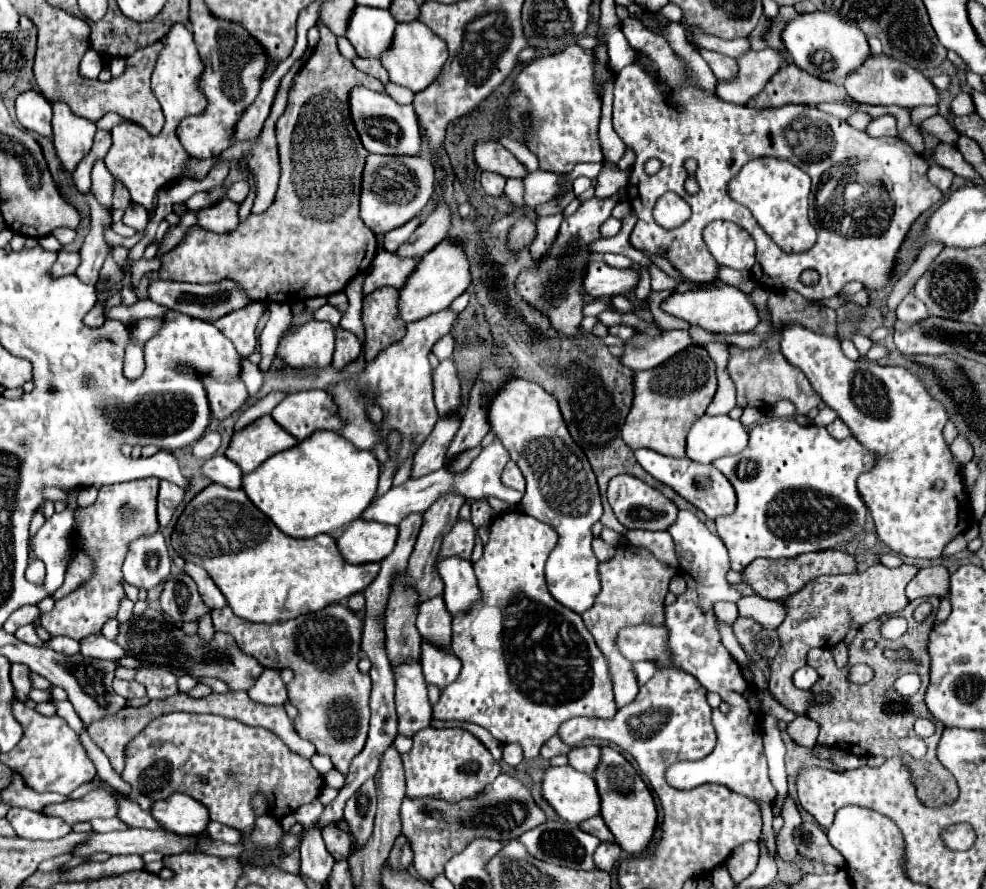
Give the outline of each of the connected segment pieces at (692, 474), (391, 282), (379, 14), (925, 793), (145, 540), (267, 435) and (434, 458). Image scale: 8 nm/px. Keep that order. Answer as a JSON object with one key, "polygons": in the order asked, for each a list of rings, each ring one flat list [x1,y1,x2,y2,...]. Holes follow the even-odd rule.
{"polygons":[[[636,449,634,451,636,461,642,465,642,469,646,469,654,479,662,481,664,485,672,487,678,495,682,495,686,501,690,501,694,507,698,507,702,513,706,513,706,517,716,519,720,515,728,515,734,511,734,489,728,483,728,479,714,467,714,465,702,465,702,463,694,463,688,457,684,459,674,459,674,457,666,457,660,455,652,449]],[[380,249,374,257,372,263,372,271,364,277,362,283,362,295,370,295,376,289,382,287,400,287,404,285,404,277,408,277,408,273,412,273,412,269,416,267,416,259,400,259,396,255,392,255,386,249]],[[356,5,346,25,346,37,360,57,380,57,388,43,392,43,394,27,396,19,388,9]],[[936,725,936,733,926,739,927,752,922,759,912,759,902,755,916,785,916,795,926,807,942,807,952,805,958,799,958,785,954,777,940,765,936,759,936,745,940,741,940,733,944,727]],[[158,531,152,537,142,537,132,541,132,547,128,549,128,555,122,565,122,573,126,583,138,587,138,589,154,589,156,585,164,583,170,575,170,557,164,543,162,533],[156,557,158,567,150,569,148,561]],[[264,415,246,425,242,431,232,433,224,455,234,461,242,469,242,473,252,473,274,453,280,453,294,445,296,439,280,429,270,415]],[[460,417,438,419,434,431,428,435,428,441,424,441,424,445,420,445,420,449,414,455,414,463,412,463,412,471,410,471,412,479,420,479,424,475,434,473,436,469,444,467,446,449,450,445,452,437,456,435,458,427,460,427]]]}

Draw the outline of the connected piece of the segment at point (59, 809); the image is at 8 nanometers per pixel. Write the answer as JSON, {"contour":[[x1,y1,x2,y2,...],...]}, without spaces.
{"contour":[[100,787,88,795,84,795,82,799,74,799,74,801,64,801,60,805,48,805,42,809,42,813,46,815,58,815,62,817,66,823,74,825,78,821,90,821,94,817,114,817,118,815,118,799,108,793,108,789]]}

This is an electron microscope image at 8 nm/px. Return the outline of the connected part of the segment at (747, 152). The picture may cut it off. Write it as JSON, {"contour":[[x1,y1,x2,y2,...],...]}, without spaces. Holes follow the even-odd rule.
{"contour":[[624,19,622,31,634,49,646,53,648,59,656,63,658,77,674,89,674,99,678,101,678,109,670,109,656,87,654,75,640,65,628,65,616,75,614,131,636,153,636,163,632,167,634,179,630,173,626,185,626,197,632,199,630,205,638,217,630,235,634,249,652,255,660,255,660,251,668,249,668,255,664,257,690,281,714,281,718,279,720,267,708,253,702,231,708,223,722,219,740,225,754,239,754,277,766,287,792,289,808,301,816,301,838,295,844,283,850,281,860,281,868,291,884,291,892,283,896,257,912,223,944,197,944,193,928,181,928,163,922,155,914,153,912,147,898,137,870,137,864,131,856,131,846,121,810,105,754,109,720,101,720,97,712,97,688,85,684,81,684,63,672,53,664,39,648,33,638,19],[756,153,778,153,812,177,810,223,818,233,818,241,810,251,798,255,782,253,780,247,766,239,764,231,756,225,756,219,744,205,726,201,728,179,732,179,746,161,754,159],[650,159,662,161,656,175,646,175,644,171,644,165],[686,159,696,159,698,163,694,177,700,191,696,195,684,191,688,173,682,163],[668,191,678,193,692,209,690,219,676,229,664,229,652,217,656,201],[850,215,852,225,842,225],[806,269,818,271,820,281,816,285,804,285,800,281,800,275]]}

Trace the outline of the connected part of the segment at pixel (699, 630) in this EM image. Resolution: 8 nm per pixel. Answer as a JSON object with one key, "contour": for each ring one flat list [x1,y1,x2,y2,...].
{"contour":[[680,511,678,519,668,527,668,533,672,535,676,545,680,573,688,583,686,593,680,595,674,605,666,607,666,649,670,653,670,665,674,669,694,675,708,691,718,693,722,701,728,701,732,705,730,713,723,714,719,708,712,710,712,723,718,733,718,743,714,751,704,761,672,765,672,769,668,769,668,783,676,789,692,789,702,783,720,783,734,793,746,795,756,805,772,805,776,799,776,789,768,779,766,755,758,729,762,711,756,701,756,693,748,689,748,685,742,681,738,663,720,643,716,617,712,613,714,601,736,603,742,599,742,595,726,581,726,571,730,569,726,547,720,537,710,533,708,527,690,511]]}

